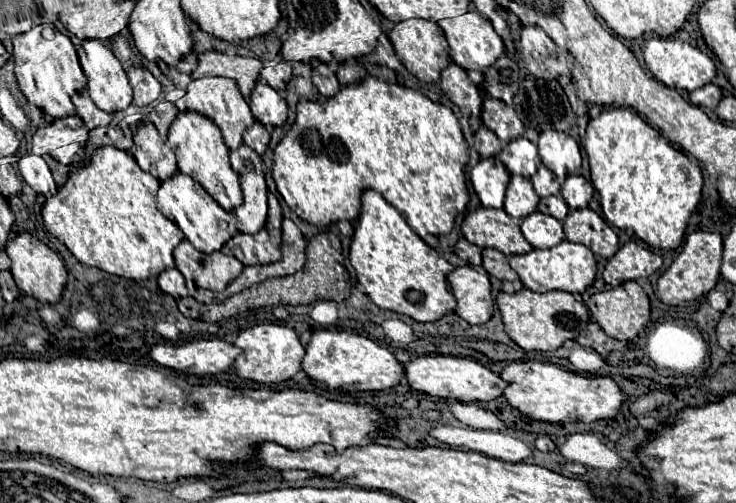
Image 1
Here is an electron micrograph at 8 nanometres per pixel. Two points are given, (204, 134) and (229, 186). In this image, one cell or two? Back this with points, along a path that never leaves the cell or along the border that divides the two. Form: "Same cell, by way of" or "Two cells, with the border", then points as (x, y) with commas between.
Same cell, by way of (224, 171)

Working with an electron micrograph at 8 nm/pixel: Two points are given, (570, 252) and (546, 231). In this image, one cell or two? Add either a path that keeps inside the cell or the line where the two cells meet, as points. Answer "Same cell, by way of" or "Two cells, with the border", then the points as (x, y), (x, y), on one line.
Two cells, with the border (533, 248), (550, 249), (550, 247), (555, 247), (556, 245), (558, 245), (558, 243), (561, 243), (565, 238)

